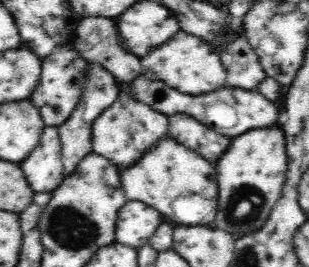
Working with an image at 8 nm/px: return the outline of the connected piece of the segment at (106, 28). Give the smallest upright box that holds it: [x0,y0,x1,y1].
[71,18,141,83]

